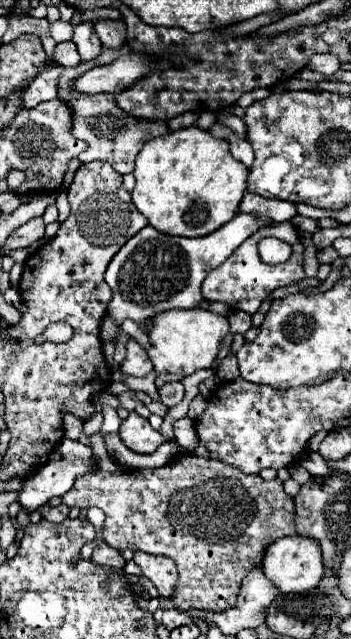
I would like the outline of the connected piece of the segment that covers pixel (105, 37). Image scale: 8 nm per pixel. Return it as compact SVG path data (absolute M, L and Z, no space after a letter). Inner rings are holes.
M95 21L95 31L107 49L119 49L125 45L127 27L123 21Z

